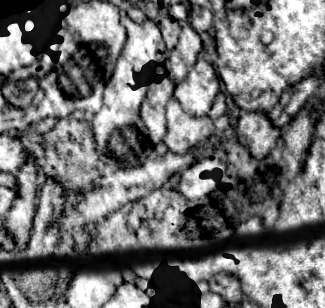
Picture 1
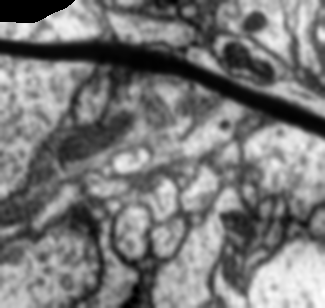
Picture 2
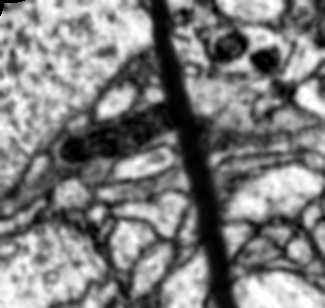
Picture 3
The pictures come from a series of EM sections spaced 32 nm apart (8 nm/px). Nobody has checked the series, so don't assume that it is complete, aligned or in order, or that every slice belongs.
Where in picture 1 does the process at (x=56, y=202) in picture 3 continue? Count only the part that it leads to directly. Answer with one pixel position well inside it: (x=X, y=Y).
(x=260, y=136)

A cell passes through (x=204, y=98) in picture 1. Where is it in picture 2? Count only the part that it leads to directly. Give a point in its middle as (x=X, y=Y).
(x=132, y=225)

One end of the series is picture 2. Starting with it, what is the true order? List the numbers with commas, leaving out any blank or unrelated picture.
2, 3, 1

